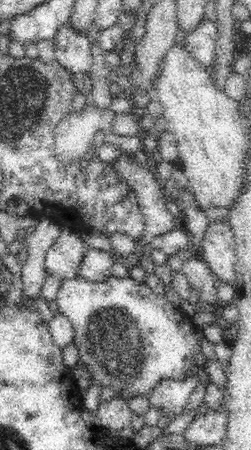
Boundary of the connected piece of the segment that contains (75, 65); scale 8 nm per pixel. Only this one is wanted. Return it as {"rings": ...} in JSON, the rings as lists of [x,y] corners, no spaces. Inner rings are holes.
{"rings":[[[68,23],[59,28],[55,34],[54,57],[71,73],[87,77],[91,73],[91,42],[86,33],[75,31]]]}

